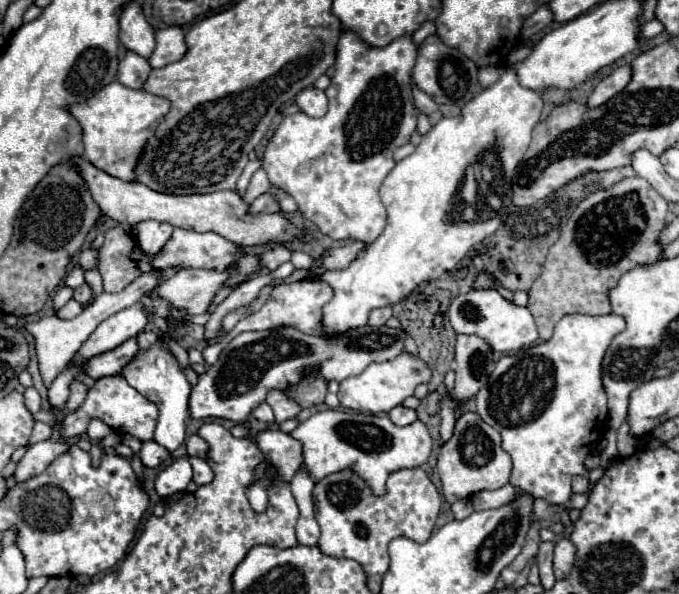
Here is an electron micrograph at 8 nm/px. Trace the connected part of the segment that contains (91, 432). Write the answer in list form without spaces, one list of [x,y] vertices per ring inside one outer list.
[[[92,420],[90,426],[88,426],[88,438],[90,440],[102,440],[102,438],[106,438],[112,432],[114,430],[110,426],[106,426],[104,422],[100,422],[100,420]]]

